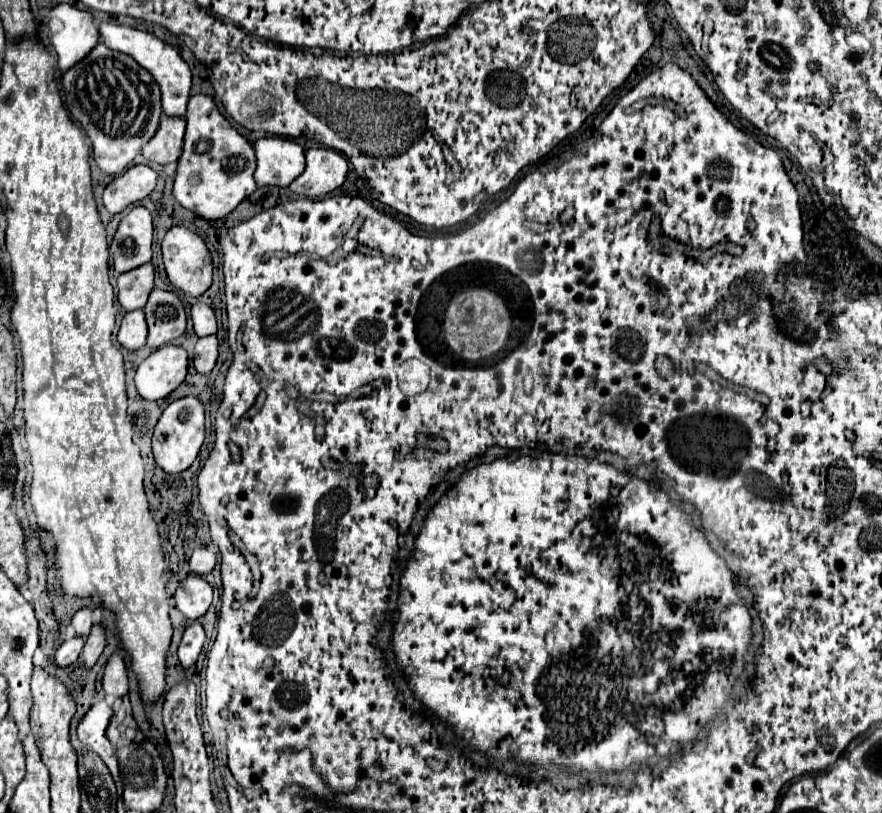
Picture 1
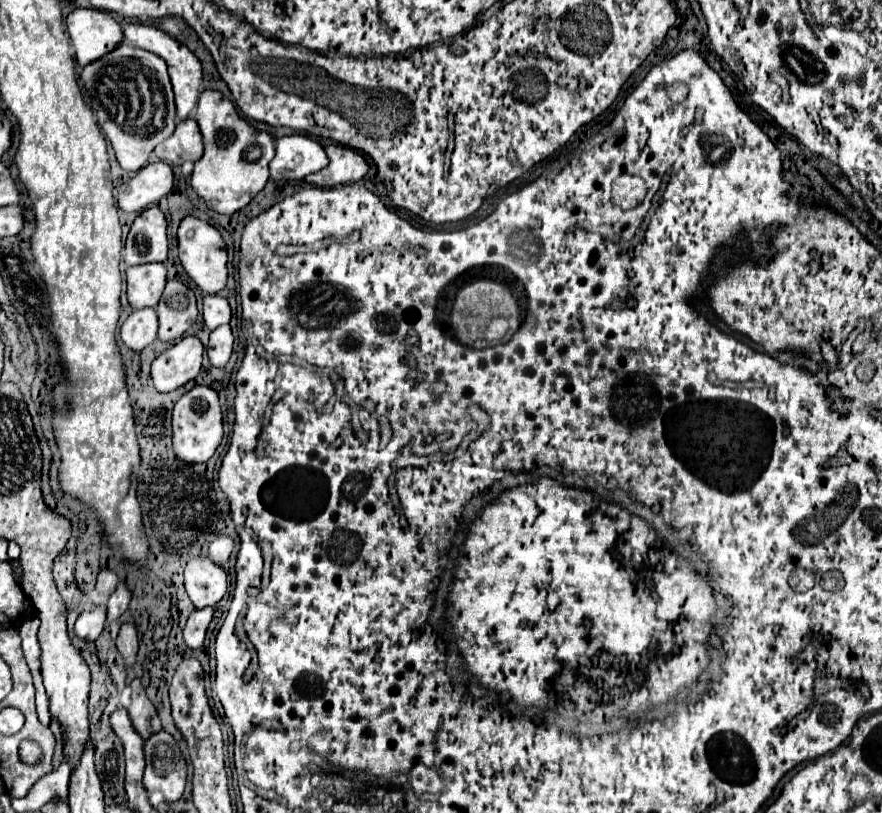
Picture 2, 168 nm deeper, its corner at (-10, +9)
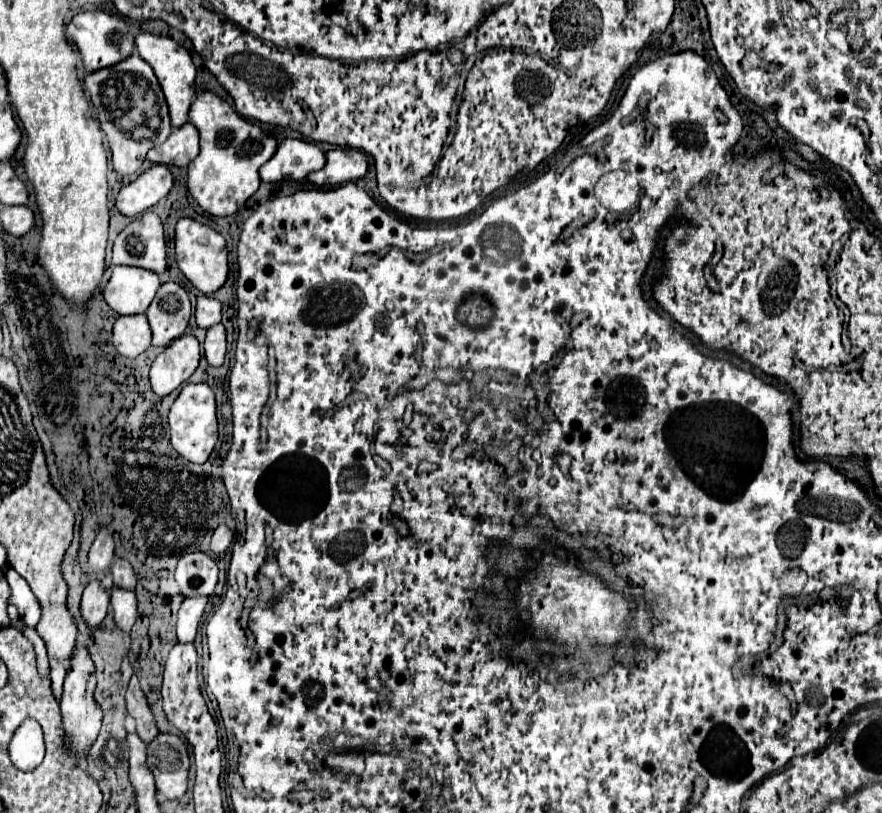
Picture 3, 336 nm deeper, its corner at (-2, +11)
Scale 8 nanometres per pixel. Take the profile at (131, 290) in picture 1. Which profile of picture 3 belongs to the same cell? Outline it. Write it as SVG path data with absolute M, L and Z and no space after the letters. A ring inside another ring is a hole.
M115 266L103 296L117 314L145 314L159 286L161 280L155 272L145 268Z

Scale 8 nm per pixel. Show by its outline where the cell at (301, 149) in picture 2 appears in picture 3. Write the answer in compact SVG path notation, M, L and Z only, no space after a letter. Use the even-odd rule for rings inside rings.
M285 138L279 142L273 158L261 166L259 176L263 182L279 182L285 178L303 180L309 172L325 166L325 154L309 142Z

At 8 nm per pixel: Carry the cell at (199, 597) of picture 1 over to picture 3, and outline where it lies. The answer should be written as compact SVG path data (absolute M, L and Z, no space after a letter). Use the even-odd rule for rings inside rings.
M191 552L181 556L175 580L185 598L211 596L217 584L217 564L205 552Z

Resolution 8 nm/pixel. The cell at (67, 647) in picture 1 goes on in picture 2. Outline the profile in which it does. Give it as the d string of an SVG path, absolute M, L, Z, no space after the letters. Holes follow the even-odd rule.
M103 604L87 606L75 622L75 634L85 642L95 640L105 628L105 618L107 618L107 606L103 606Z

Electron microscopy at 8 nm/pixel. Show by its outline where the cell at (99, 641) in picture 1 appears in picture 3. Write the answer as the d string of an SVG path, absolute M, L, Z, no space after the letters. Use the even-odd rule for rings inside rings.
M117 558L111 566L111 576L113 576L113 584L123 588L123 590L133 590L137 580L135 580L135 574L133 574L133 568L127 560L123 558Z

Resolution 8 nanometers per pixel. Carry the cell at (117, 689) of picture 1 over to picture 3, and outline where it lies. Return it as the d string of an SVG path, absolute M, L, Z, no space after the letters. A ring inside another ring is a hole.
M111 588L111 606L115 610L119 628L125 628L125 632L129 632L129 628L133 626L133 622L137 618L137 598L135 598L135 592L133 590Z

